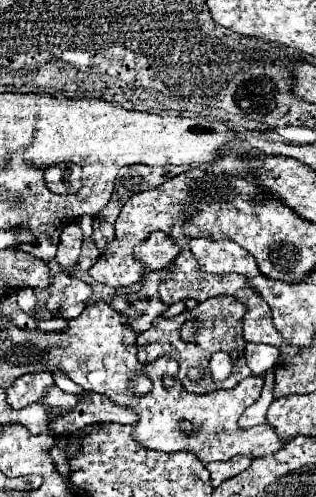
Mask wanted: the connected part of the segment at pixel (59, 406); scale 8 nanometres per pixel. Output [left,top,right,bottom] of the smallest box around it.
[40,386,78,414]

